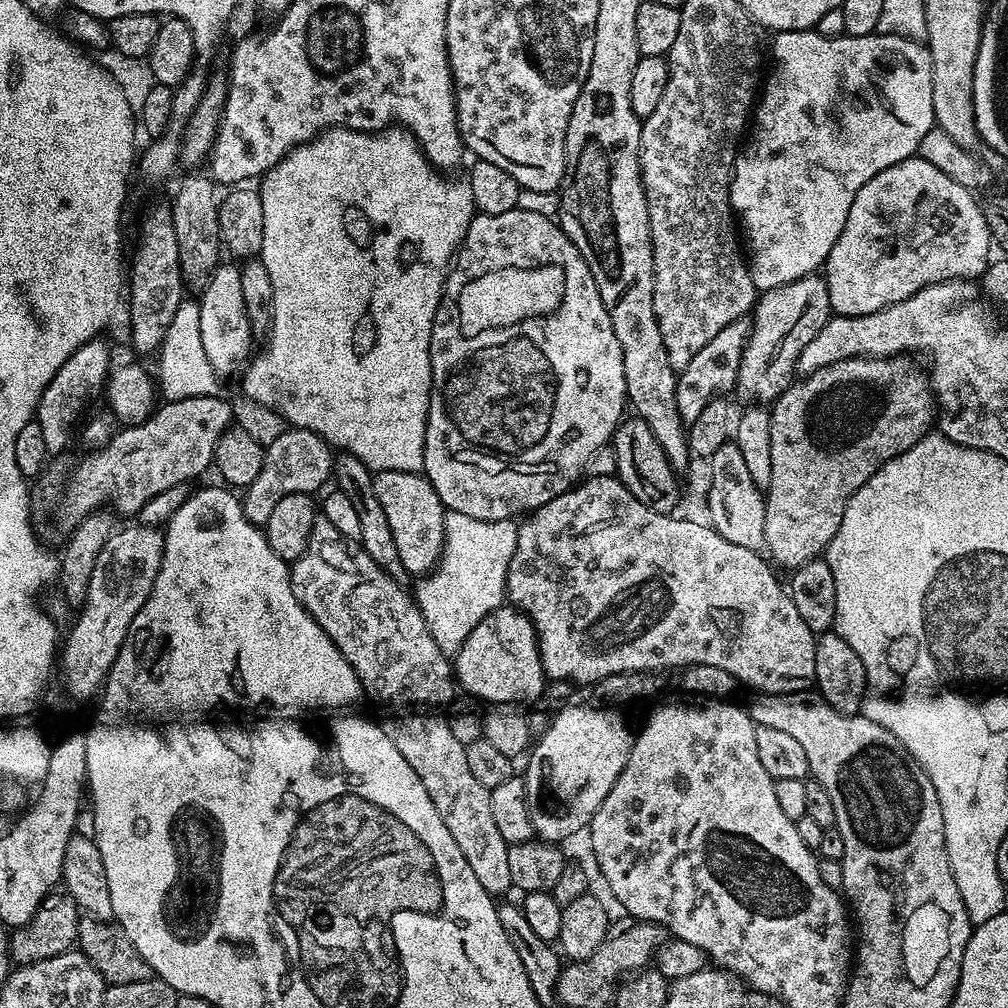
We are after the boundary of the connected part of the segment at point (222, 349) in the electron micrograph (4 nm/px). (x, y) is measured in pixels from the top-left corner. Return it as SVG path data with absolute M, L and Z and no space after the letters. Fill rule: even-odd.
M227 263L213 269L198 299L198 330L202 350L206 350L206 358L210 358L210 366L220 378L232 376L236 371L237 375L249 363L254 352L252 324L246 318L246 302L242 299L242 274L235 263Z

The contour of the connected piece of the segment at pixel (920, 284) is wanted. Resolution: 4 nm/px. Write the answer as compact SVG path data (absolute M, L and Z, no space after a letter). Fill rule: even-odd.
M919 158L903 160L886 170L882 170L882 174L874 174L874 178L870 178L870 182L866 182L866 186L862 186L862 190L858 190L858 194L854 198L854 206L850 206L850 218L846 218L846 226L842 226L842 234L838 234L838 238L834 242L834 246L830 250L827 261L822 268L823 275L828 282L828 289L830 290L830 306L833 313L837 316L865 316L866 314L874 314L886 306L897 304L914 294L918 294L918 290L922 290L931 284L946 282L947 280L979 277L990 263L988 256L990 237L983 207L972 196L975 195L969 189L958 186L958 182L954 182L954 178L946 178L946 174L942 174L942 170L937 170L935 166L930 166L930 162Z

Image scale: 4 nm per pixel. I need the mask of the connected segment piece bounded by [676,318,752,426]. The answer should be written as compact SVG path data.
M741 318L730 322L722 330L718 330L718 334L714 334L714 338L710 338L710 342L706 342L706 346L702 346L698 354L694 354L694 358L690 358L690 366L679 369L676 377L676 401L678 414L686 426L698 422L698 414L706 410L711 400L735 389L742 354L751 333L751 319Z

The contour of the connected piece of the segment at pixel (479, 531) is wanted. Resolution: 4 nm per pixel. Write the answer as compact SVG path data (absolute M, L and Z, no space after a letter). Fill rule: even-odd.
M445 511L444 549L440 551L440 563L417 583L421 584L414 591L414 599L430 634L447 657L455 657L460 644L470 638L470 630L474 630L486 614L505 603L508 591L506 574L517 542L518 534L512 520L479 520L470 518L470 514Z

